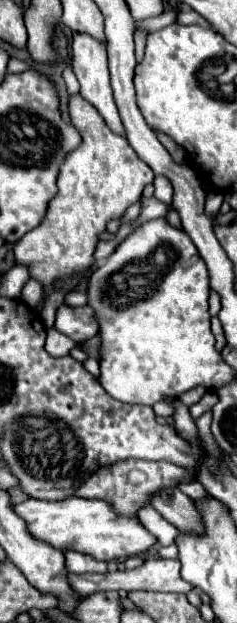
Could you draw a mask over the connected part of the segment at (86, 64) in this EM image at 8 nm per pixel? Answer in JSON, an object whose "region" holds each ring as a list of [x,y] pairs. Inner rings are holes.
{"region":[[[71,34],[71,50],[73,50],[73,72],[81,84],[81,96],[91,102],[99,114],[105,118],[107,126],[125,136],[125,128],[121,124],[121,118],[119,118],[119,112],[117,112],[117,106],[115,106],[115,100],[113,100],[113,90],[111,90],[111,84],[109,84],[109,70],[107,70],[107,52],[105,52],[105,44],[101,40],[95,40],[93,36],[89,34]]]}

